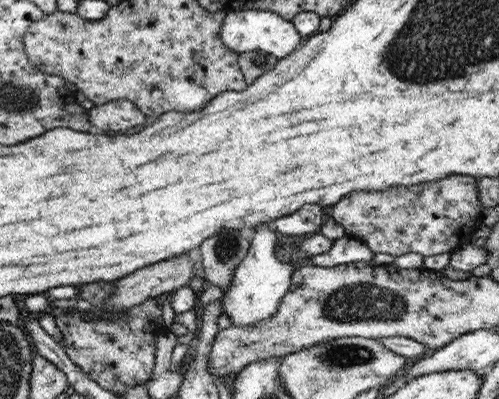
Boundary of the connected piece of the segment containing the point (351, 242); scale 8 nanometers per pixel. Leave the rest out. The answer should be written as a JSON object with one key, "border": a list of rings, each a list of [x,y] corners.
{"border":[[[345,236],[335,240],[333,246],[325,254],[317,254],[307,258],[306,265],[332,267],[360,260],[372,264],[373,256],[375,253],[365,243]]]}

